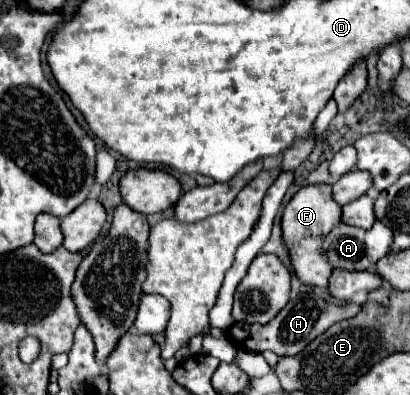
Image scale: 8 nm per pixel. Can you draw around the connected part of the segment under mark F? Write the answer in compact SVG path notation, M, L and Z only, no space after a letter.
M310 185L302 187L284 207L282 215L282 239L288 245L292 273L302 285L310 287L326 287L328 277L332 273L332 267L326 261L326 255L322 253L322 237L340 223L340 211L342 207L332 201L330 185Z

